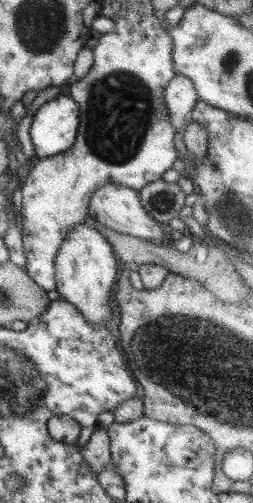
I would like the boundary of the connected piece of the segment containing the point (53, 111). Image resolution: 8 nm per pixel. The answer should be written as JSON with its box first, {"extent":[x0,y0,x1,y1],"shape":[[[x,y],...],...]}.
{"extent":[28,95,78,160],"shape":[[[59,95],[39,106],[32,115],[28,130],[35,152],[34,160],[58,155],[71,147],[78,128],[78,105],[69,97]]]}

